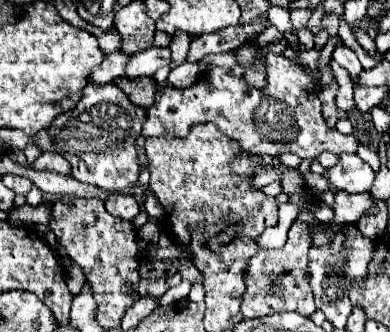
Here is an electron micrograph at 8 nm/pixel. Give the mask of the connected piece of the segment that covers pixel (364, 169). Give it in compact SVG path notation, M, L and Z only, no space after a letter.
M340 154L340 162L328 170L328 180L336 190L368 192L374 182L374 170L356 154Z

